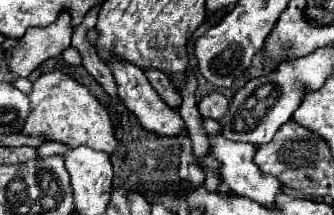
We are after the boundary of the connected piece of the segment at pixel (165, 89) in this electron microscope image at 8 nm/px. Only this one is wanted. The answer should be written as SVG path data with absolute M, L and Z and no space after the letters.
M144 70L146 78L150 80L150 84L154 86L154 90L160 94L160 98L174 110L180 108L182 104L182 96L176 92L176 86L170 82L170 78L166 74L160 74L158 70Z

